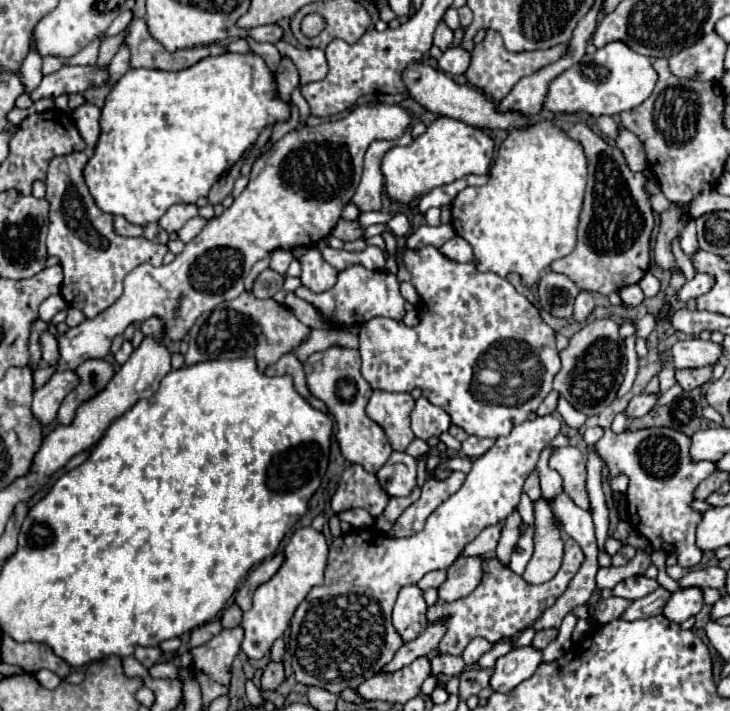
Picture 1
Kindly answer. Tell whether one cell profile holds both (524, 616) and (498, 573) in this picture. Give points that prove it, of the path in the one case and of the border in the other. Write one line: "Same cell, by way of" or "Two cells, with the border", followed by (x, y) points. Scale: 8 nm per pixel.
Same cell, by way of (520, 601), (515, 595)

